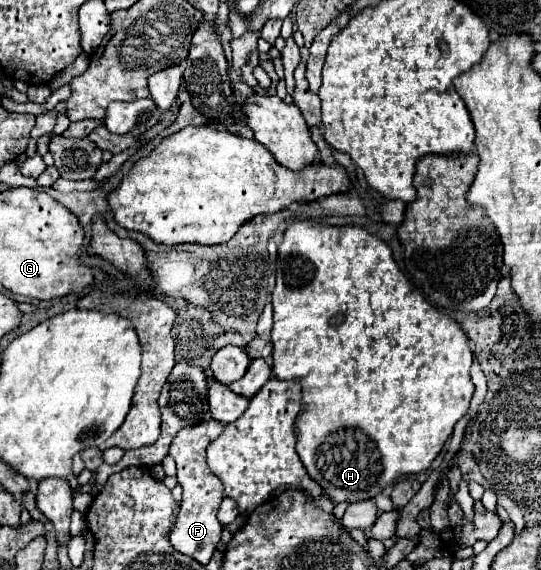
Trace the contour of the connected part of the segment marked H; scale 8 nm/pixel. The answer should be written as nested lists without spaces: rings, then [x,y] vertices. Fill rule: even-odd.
[[[299,222],[285,230],[283,244],[279,246],[277,258],[277,284],[273,290],[273,340],[272,374],[279,380],[297,380],[303,386],[303,404],[301,414],[295,422],[297,434],[297,454],[307,470],[307,474],[323,486],[325,496],[333,502],[359,502],[359,500],[373,500],[381,488],[393,484],[401,474],[419,474],[425,472],[431,462],[441,452],[443,444],[453,434],[455,424],[467,414],[469,402],[473,396],[473,382],[469,376],[473,352],[467,344],[465,332],[459,324],[449,318],[447,314],[433,308],[419,290],[403,276],[397,268],[391,250],[385,242],[377,240],[363,228],[353,226],[325,226],[325,224],[309,224]]]

